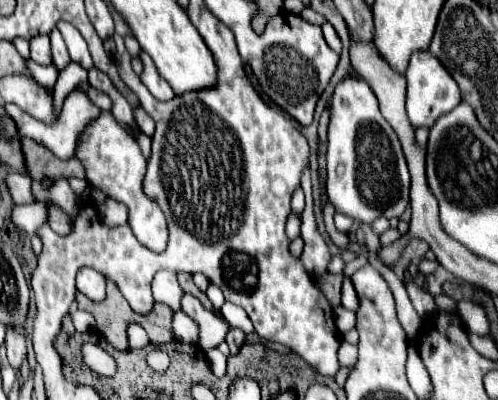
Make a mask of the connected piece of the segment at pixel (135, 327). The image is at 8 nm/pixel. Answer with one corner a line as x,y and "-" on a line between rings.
138,322
128,324
126,332
128,332
128,344
130,344
130,348
144,348
150,342
146,330

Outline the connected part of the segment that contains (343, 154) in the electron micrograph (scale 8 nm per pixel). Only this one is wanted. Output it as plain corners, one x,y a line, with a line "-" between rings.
346,76
334,90
328,124
328,198
336,212
370,224
378,216
400,218
410,204
410,172
398,134
378,108
378,100
364,78

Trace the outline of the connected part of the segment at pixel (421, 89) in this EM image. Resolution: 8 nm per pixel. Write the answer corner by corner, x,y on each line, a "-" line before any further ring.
414,52
410,58
408,70
406,70
406,80
408,80
408,94
406,94
406,114
412,124
412,128
432,128
436,120
444,114
448,114
452,108
460,104
460,90
454,82
454,78
442,68
438,60
430,52

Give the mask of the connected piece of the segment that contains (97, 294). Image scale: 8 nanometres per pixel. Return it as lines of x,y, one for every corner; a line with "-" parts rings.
82,268
78,272
78,290
90,300
100,302
106,298
106,278
92,268

